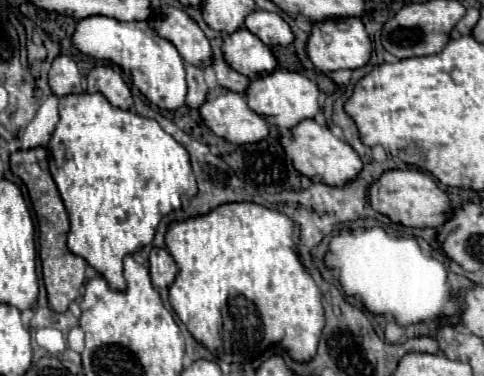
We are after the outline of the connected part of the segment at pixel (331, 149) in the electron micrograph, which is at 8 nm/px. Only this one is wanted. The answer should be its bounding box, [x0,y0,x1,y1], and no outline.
[278,119,362,185]

